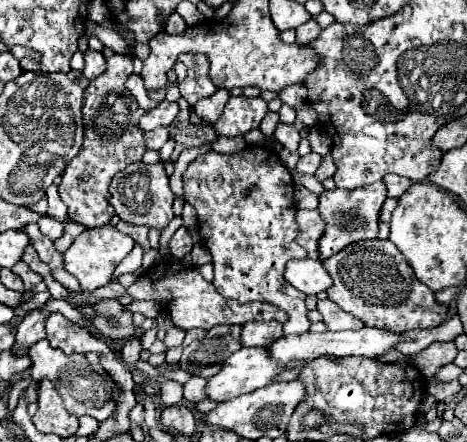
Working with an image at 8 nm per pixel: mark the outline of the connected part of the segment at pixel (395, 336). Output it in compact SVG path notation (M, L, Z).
M364 326L360 330L344 330L344 332L322 332L322 334L314 334L314 332L308 332L308 334L288 334L288 336L282 336L278 338L270 350L272 350L272 356L278 360L278 362L292 362L292 358L320 358L320 356L326 356L326 354L332 354L332 356L340 356L340 358L346 358L346 356L366 356L366 358L378 358L378 356L384 356L386 352L394 350L400 342L404 340L404 334L398 334L398 332L392 332L392 330L380 330L380 328L370 328L370 326Z

